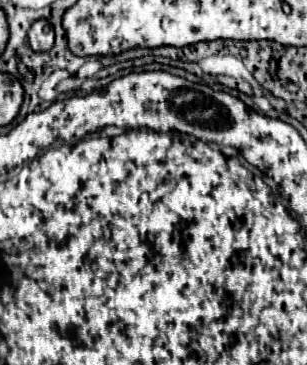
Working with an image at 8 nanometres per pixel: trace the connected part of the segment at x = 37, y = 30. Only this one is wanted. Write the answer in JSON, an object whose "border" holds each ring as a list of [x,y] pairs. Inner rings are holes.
{"border":[[[39,19],[31,25],[29,29],[29,45],[33,51],[49,51],[53,47],[53,29],[49,25],[49,21]]]}

